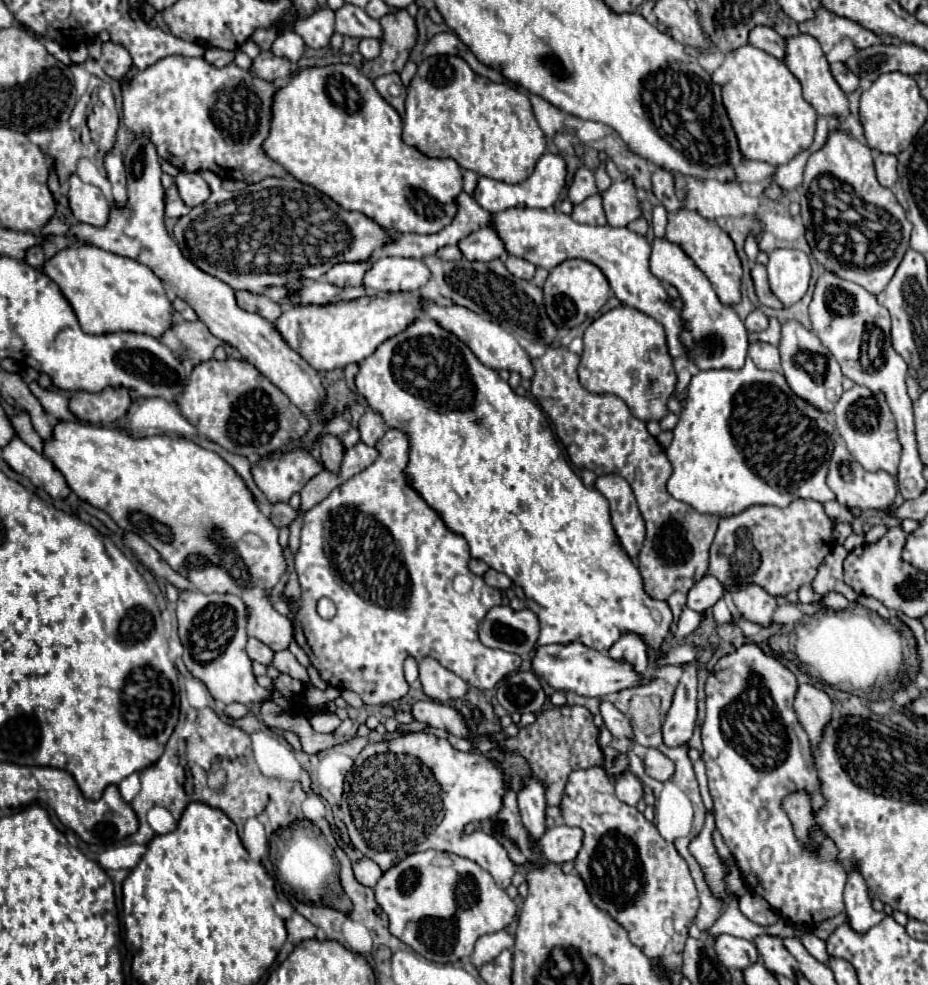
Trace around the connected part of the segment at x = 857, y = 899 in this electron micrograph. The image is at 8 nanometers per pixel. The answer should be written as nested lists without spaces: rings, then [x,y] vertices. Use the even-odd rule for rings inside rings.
[[[852,869],[848,873],[848,881],[846,881],[846,889],[844,889],[844,903],[846,903],[848,921],[858,933],[868,931],[872,925],[880,923],[886,917],[884,911],[876,913],[872,909],[868,885],[858,869]]]

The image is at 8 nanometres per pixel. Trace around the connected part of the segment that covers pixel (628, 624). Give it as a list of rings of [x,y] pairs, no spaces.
[[[426,315],[414,319],[414,323],[410,323],[408,329],[404,329],[402,333],[384,341],[384,347],[378,347],[370,357],[366,357],[360,363],[360,369],[354,377],[354,385],[356,385],[358,393],[368,401],[370,409],[376,411],[390,429],[402,431],[402,435],[408,439],[410,451],[408,451],[408,465],[404,469],[408,485],[440,515],[440,519],[452,533],[462,535],[468,541],[472,559],[480,559],[488,567],[492,567],[500,573],[506,573],[512,579],[512,583],[516,583],[518,587],[524,589],[526,603],[530,601],[530,609],[540,617],[540,639],[537,641],[537,646],[550,645],[550,643],[558,643],[558,645],[582,643],[596,651],[604,651],[604,649],[610,649],[624,635],[624,631],[640,631],[640,636],[646,641],[648,647],[651,647],[648,648],[649,650],[660,650],[664,637],[670,633],[670,623],[672,623],[672,613],[670,613],[668,603],[650,599],[644,593],[644,585],[642,585],[638,567],[616,543],[606,497],[602,493],[598,493],[594,487],[586,487],[580,481],[580,477],[570,469],[570,465],[566,463],[566,459],[562,455],[562,449],[558,447],[558,443],[554,439],[554,433],[550,429],[546,415],[540,411],[540,407],[532,399],[516,395],[512,391],[512,387],[508,385],[508,381],[504,381],[498,375],[498,371],[482,365],[478,361],[478,357],[456,335],[442,329],[440,325],[436,325],[436,321],[432,321]]]

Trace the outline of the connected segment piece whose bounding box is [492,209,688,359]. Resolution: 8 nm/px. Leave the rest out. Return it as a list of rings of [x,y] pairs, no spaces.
[[[508,209],[504,213],[496,213],[492,225],[496,225],[496,231],[500,233],[508,253],[524,257],[536,267],[550,271],[566,259],[584,259],[600,267],[610,283],[610,289],[624,305],[634,307],[662,323],[670,357],[686,357],[688,349],[682,341],[684,319],[680,311],[672,307],[672,299],[668,297],[664,283],[650,271],[652,245],[646,241],[644,235],[638,235],[628,227],[614,229],[610,225],[596,227],[576,223],[570,215],[564,215],[556,209]]]

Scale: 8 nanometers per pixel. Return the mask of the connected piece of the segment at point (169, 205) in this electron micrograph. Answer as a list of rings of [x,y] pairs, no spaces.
[[[172,185],[170,191],[168,191],[168,197],[166,197],[166,217],[174,217],[174,219],[180,219],[184,215],[190,213],[190,207],[184,205],[178,197],[178,191],[176,187]]]

